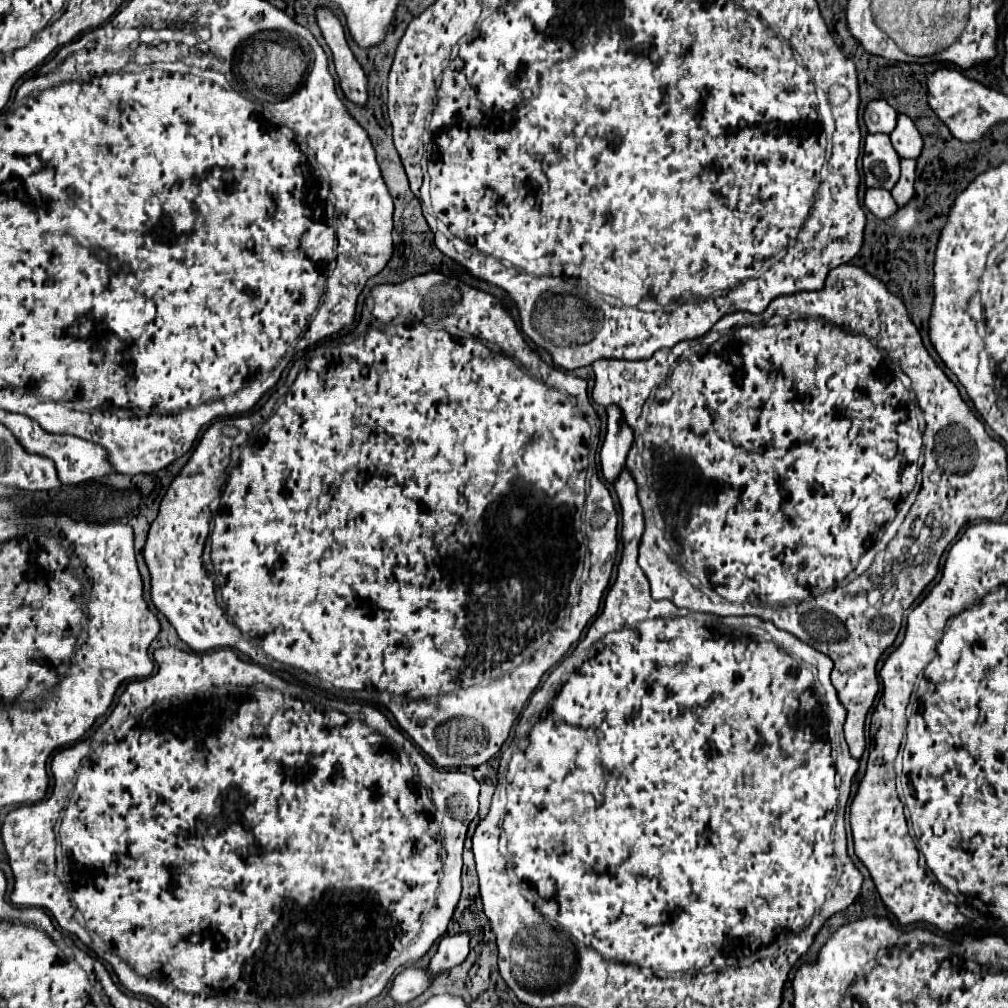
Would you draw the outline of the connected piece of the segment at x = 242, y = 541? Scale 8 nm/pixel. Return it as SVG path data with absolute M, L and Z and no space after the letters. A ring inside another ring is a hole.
M427 272L397 284L375 286L369 294L367 310L363 310L359 326L347 336L315 344L313 348L309 348L307 356L309 358L305 358L305 366L299 370L295 382L277 404L273 414L261 426L257 426L249 440L241 446L241 456L231 466L227 482L225 468L229 466L235 440L221 436L221 422L215 422L207 428L189 462L171 482L167 494L161 500L159 514L149 528L143 548L143 558L151 572L151 600L155 608L173 624L179 638L195 652L205 652L211 648L233 648L274 673L288 672L293 667L305 670L319 680L331 682L335 688L363 690L367 686L373 686L379 692L391 692L391 696L395 696L397 700L387 700L385 704L391 710L393 718L397 720L401 730L407 732L411 740L439 768L475 768L479 764L485 764L501 750L513 722L521 714L533 690L539 686L543 674L563 658L571 644L581 636L587 622L599 612L599 604L605 588L609 586L611 570L615 564L619 546L619 516L607 486L599 480L597 474L591 476L591 490L585 500L587 456L596 443L592 441L596 441L599 435L599 424L596 424L599 419L591 418L597 413L587 398L587 382L563 374L568 371L545 368L541 356L529 348L515 320L493 294L487 294L441 272ZM373 320L379 320L379 324L371 326ZM219 494L221 504L217 514L213 516L215 526L211 532L211 564L225 609L215 604L215 584L201 562L211 520L209 504L219 498ZM583 502L587 510L585 534L591 552L591 572L583 588L577 590L577 580L571 572L571 520L581 514ZM233 624L241 632L237 632Z

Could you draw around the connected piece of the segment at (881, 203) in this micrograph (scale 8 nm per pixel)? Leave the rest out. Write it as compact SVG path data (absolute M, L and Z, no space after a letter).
M867 188L863 204L877 216L877 218L887 218L897 210L897 204L891 196L889 190L885 188Z

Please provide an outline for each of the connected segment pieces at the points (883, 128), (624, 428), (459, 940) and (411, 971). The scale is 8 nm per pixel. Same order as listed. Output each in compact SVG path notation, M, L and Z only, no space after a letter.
M871 100L865 108L863 120L865 120L865 126L871 134L873 132L891 134L897 124L897 114L885 100Z
M617 404L607 406L607 434L601 446L601 470L609 482L615 482L621 468L625 466L625 456L633 444L633 430L625 422L623 412Z
M457 934L457 936L443 936L437 948L437 954L431 958L429 972L433 976L439 976L453 966L459 966L469 954L469 936Z
M407 968L403 970L395 982L391 984L387 996L395 1002L395 1004L407 1004L413 998L417 998L419 994L425 992L425 988L431 984L431 976L427 970L417 970L417 968Z

